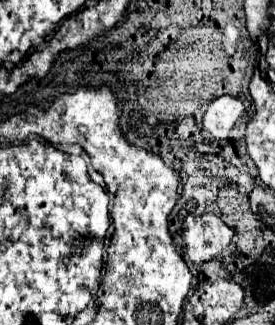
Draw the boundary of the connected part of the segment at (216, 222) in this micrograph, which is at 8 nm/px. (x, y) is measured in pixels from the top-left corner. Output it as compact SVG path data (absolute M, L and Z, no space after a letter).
M217 215L187 217L183 229L183 255L197 264L211 261L231 243L231 237L233 231Z

